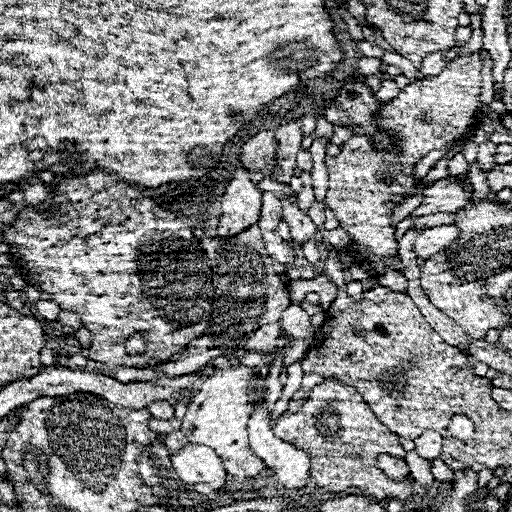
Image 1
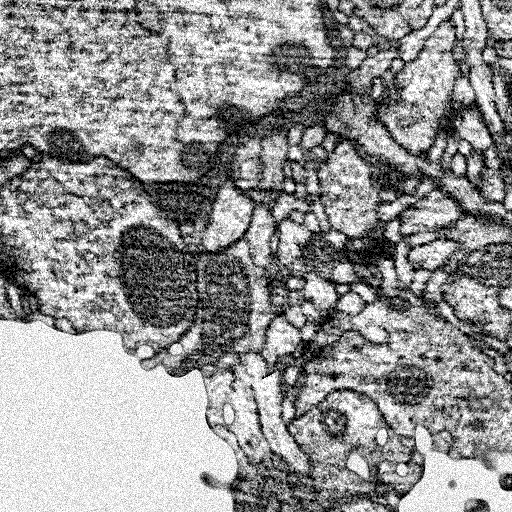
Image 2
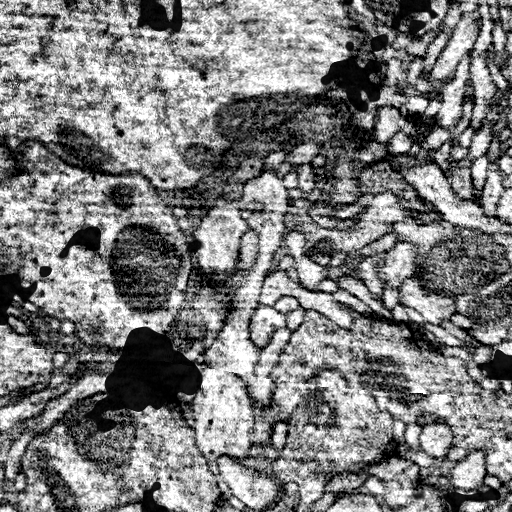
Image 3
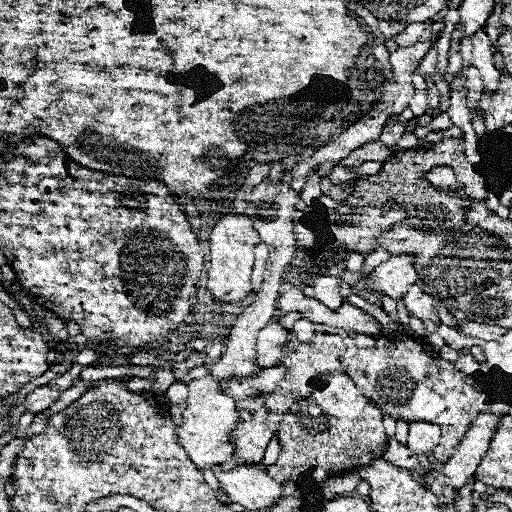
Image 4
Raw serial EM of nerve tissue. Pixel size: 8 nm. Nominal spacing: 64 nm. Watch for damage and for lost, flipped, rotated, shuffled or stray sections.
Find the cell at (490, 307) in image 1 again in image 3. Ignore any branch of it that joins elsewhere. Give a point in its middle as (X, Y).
(433, 306)

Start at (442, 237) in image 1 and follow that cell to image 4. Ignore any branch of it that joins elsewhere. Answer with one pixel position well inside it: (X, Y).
(395, 276)

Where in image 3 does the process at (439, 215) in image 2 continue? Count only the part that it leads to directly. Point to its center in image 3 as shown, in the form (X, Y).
(324, 242)

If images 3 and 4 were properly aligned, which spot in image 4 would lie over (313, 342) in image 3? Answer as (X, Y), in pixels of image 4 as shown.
(328, 356)

